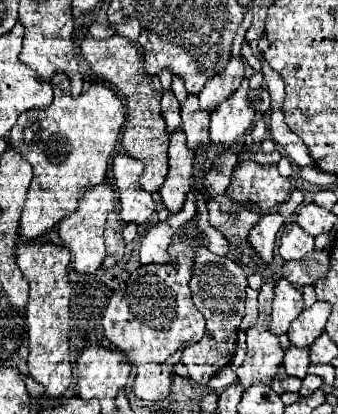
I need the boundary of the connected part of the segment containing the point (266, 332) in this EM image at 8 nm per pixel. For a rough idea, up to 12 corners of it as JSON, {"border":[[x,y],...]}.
{"border":[[273,278],[259,288],[259,318],[247,330],[247,356],[237,368],[243,386],[271,384],[283,360],[267,328]]}

